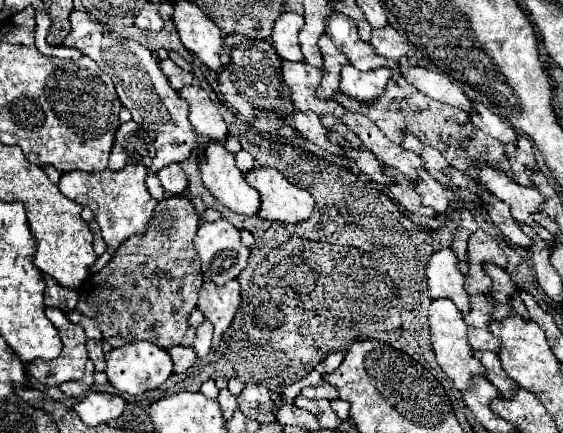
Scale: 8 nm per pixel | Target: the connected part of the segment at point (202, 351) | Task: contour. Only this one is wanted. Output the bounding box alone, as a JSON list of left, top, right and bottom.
[194,321,212,359]

